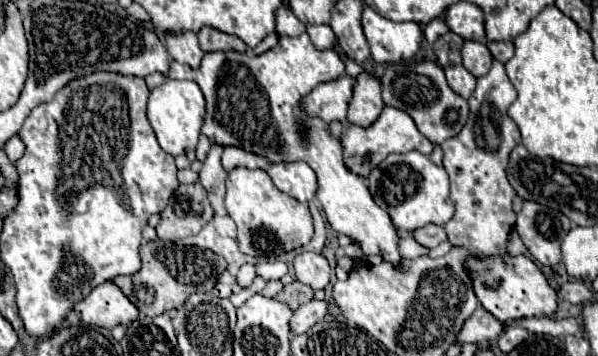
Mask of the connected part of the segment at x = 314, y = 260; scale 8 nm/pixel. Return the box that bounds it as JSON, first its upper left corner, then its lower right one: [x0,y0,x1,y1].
[293,252,331,290]

